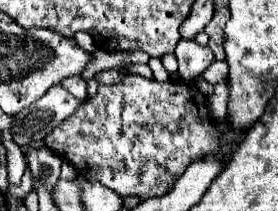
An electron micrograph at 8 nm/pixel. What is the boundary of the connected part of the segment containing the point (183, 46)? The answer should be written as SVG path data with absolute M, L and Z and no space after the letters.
M179 40L175 48L175 58L179 60L179 76L183 80L193 80L201 76L213 62L213 50L199 46L195 40Z

